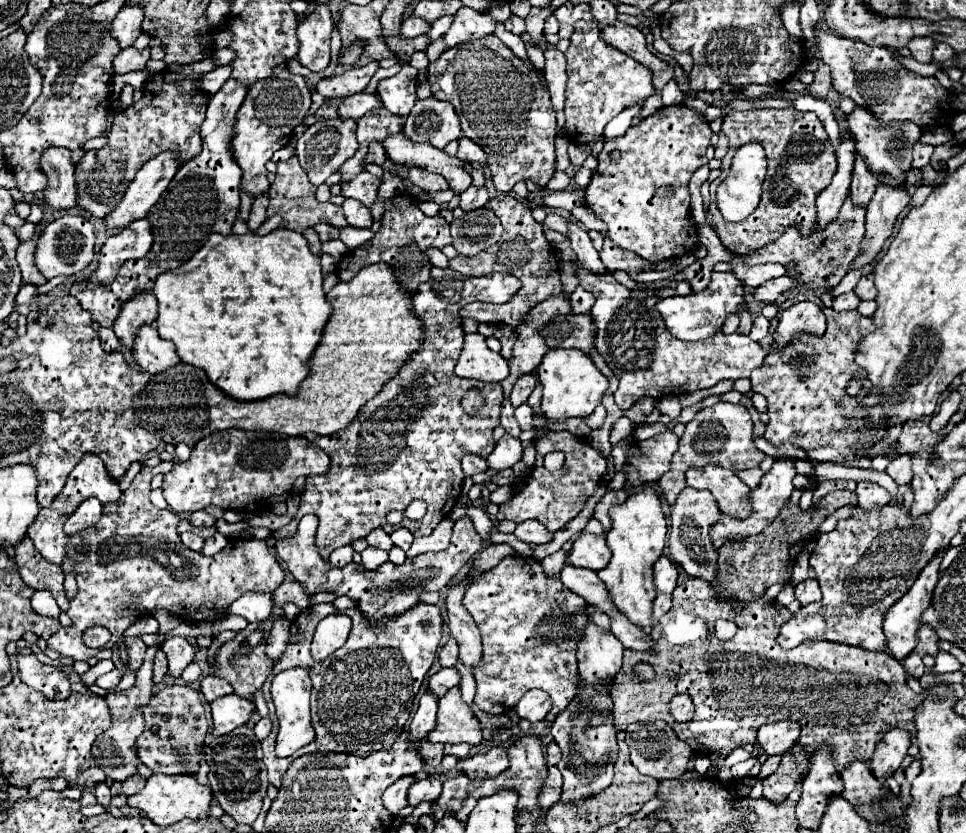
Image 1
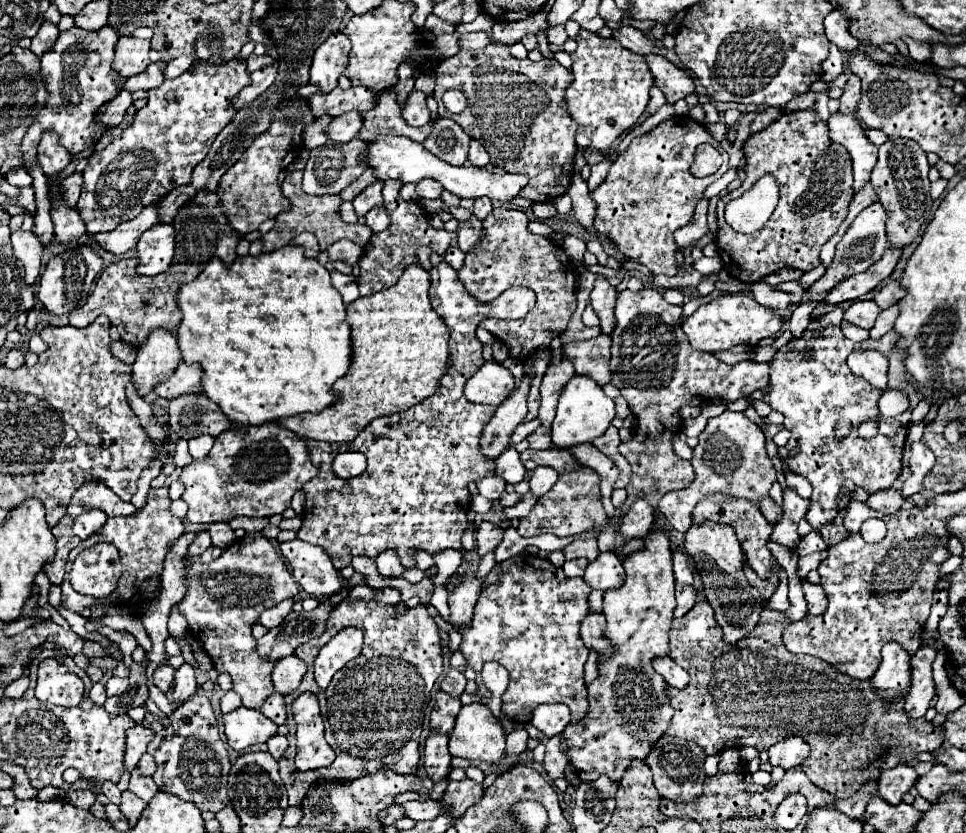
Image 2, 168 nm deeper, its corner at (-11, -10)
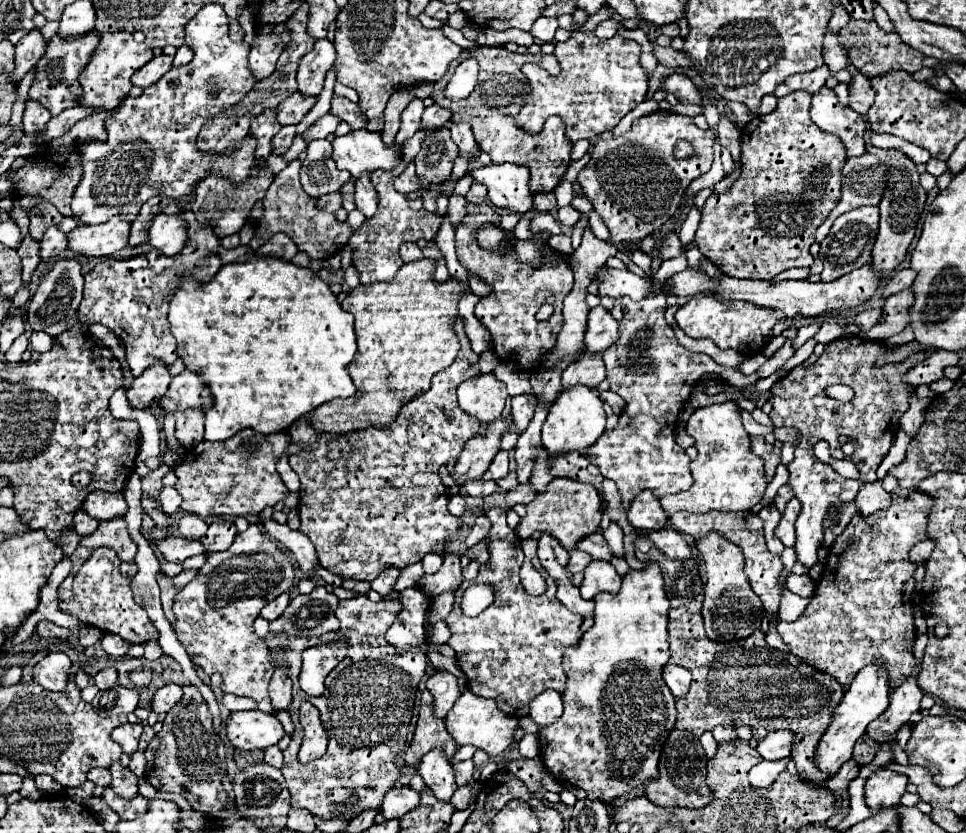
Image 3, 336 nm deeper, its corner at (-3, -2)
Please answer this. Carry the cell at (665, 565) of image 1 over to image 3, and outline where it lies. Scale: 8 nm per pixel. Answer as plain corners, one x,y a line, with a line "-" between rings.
664,528
658,532
650,532
650,540
656,544
656,548
672,560
688,560
692,556
690,544
672,528

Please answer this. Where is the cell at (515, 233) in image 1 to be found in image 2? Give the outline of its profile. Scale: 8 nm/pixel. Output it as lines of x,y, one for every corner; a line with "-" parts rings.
494,208
484,220
482,240
466,254
464,266
458,272
464,288
482,304
496,300
510,286
524,286
536,294
536,306
520,320
484,320
480,322
490,334
502,340
510,358
526,360
534,350
550,346
550,342
566,330
566,324
576,310
576,278
574,264
562,246
544,236
528,232
528,218
520,210

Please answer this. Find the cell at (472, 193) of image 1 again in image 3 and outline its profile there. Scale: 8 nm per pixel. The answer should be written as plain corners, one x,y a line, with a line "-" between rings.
472,184
472,188
466,194
466,200
472,204
482,204
486,200
486,188
482,184

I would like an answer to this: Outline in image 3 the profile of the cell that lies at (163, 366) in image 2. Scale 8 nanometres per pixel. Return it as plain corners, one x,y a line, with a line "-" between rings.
156,362
144,370
144,374
136,376
132,386
126,390
126,396
134,408
150,406
158,396
162,396
170,384
170,372
164,362

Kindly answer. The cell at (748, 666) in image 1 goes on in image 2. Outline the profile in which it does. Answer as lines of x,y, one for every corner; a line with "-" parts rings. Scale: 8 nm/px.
696,602
686,616
674,618
670,630
690,632
670,632
670,658
682,666
692,680
682,692
668,688
672,708
676,710
668,734
694,740
704,748
706,754
718,754
726,748
744,746
754,746
762,752
786,736
802,736
812,748
812,754
802,764
806,776
818,788
834,794
836,798
852,796
870,774
880,776
884,770
910,762
920,752
934,752
942,744
942,726
932,726
932,722
926,722
924,718
908,718
902,710
904,700
884,706
870,680
854,680
838,672
834,666
820,662
818,658
788,652
782,644
782,630
786,624
790,622
782,612
764,608
760,624
752,636
736,644
726,644
722,640
720,626
716,626
714,610
708,606
708,602

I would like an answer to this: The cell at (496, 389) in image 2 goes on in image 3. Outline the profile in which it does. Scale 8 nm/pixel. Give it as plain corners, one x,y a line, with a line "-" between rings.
494,372
478,374
458,386
458,402
460,408
480,422
492,422
504,410
506,402
506,384
500,382

